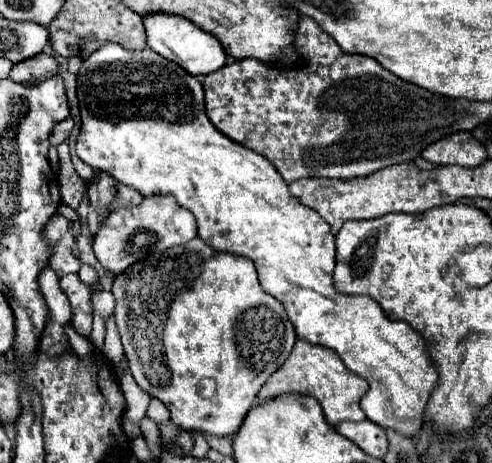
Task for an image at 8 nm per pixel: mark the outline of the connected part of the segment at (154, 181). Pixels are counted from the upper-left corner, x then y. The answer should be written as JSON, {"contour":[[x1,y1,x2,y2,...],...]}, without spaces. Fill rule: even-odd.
{"contour":[[106,43,102,45,98,51,94,51,92,55,88,55,84,61,82,61,82,67,78,71,78,103,80,103,80,115,82,115,82,127,80,127,80,135,78,135,78,141,76,141,76,153,78,157,88,163,92,169,96,171,104,171,108,175,112,175,116,181,136,189,142,197,162,197,162,195,172,195,180,207,188,209,194,213,197,221,197,235,206,243,210,245,214,251,218,253,232,253,232,255,242,255,246,259,252,259,254,265,256,265,256,271,258,271,258,277,260,277,260,285,264,287,264,291,268,295,272,295,274,299,278,299,286,313,288,313,288,319,290,323,294,325,296,329,296,335,312,345,322,345,322,347,328,347,332,351,336,351,336,355,342,359,342,363,354,371,356,375,360,375,362,379,368,381,370,389,368,393,364,395,362,399,362,409,366,413,366,417,370,421,374,421,376,425,384,427,384,429,396,429,408,437,416,435,422,427,422,411,426,407,426,401,436,385,436,367,432,365,428,353,426,353,426,347,424,347,424,341,420,337,420,333,412,331,412,327,408,327,408,323,404,321,396,321,392,323,390,319,386,319,386,315,382,313,380,305,370,299,370,297,364,297,364,295,340,295,334,285,332,285,332,271,334,271,334,235,330,231,330,225,310,207,306,207,304,203,300,203,296,197,292,197,288,193,288,185,286,181,282,179,282,175,272,167,272,163,268,159,264,159,264,155,256,153,256,151,250,151,248,147,240,145,240,143,234,143,232,139,228,139,226,135,222,135,216,127,212,127,208,115,206,115,206,109,204,109,204,91,202,91,202,83,192,77,190,73,186,73,180,65,174,65,172,61,164,59,162,55,154,53,152,49,140,49,140,51,128,51,124,49,122,45,118,43]]}

